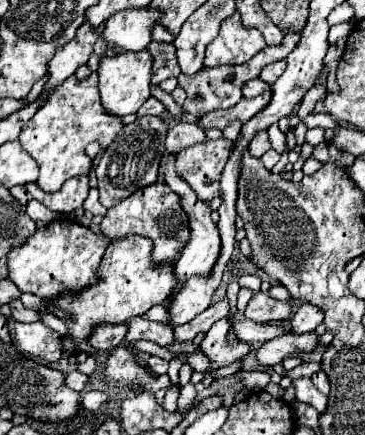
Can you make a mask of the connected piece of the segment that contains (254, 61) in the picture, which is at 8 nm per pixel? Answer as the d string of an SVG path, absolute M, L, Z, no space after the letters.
M283 29L283 41L281 45L275 45L275 47L265 47L263 51L259 51L255 57L251 57L249 63L241 63L241 65L233 65L233 67L203 67L201 73L195 73L195 77L189 77L185 73L181 73L177 79L179 79L179 85L185 89L187 93L187 99L183 103L183 109L185 113L193 115L193 117L201 117L209 111L215 111L215 109L229 109L233 105L237 105L241 99L243 99L243 93L241 93L241 87L249 81L249 79L255 79L259 77L261 69L269 63L275 63L275 61L281 61L285 59L293 49L295 45L299 43L299 33L295 33L293 29Z

